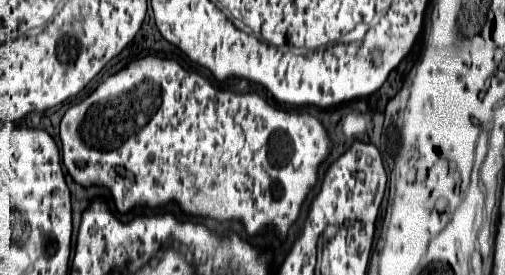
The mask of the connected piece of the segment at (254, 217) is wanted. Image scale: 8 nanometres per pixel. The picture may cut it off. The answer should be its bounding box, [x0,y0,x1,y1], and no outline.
[59,56,331,238]

